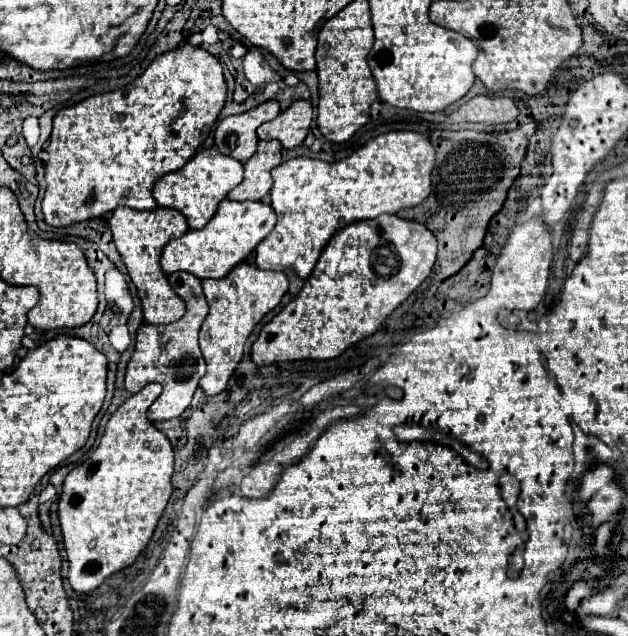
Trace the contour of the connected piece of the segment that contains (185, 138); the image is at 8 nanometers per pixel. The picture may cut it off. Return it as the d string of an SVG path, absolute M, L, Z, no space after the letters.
M181 43L177 49L171 49L171 51L165 51L161 55L157 55L151 65L143 71L143 75L139 75L133 83L129 83L127 87L123 89L117 89L117 91L109 91L109 93L101 93L101 95L91 95L87 99L83 99L81 103L77 105L71 105L71 107L65 107L61 109L55 119L53 119L53 133L49 137L49 143L47 143L47 153L49 153L49 161L45 165L45 181L47 181L47 191L45 191L45 197L43 197L43 215L45 215L45 221L53 227L67 227L67 225L73 225L73 223L79 223L79 221L85 221L85 219L93 219L93 217L103 217L107 213L111 213L115 207L119 205L125 205L125 207L131 207L131 209L155 209L157 203L153 201L153 185L155 181L163 175L163 173L171 173L171 171L177 171L181 169L197 151L197 147L207 139L211 127L215 125L217 117L219 117L219 111L223 109L225 105L225 99L227 99L227 85L225 85L225 79L223 79L223 69L221 69L221 63L215 55L207 53L203 47L193 47L189 43Z

